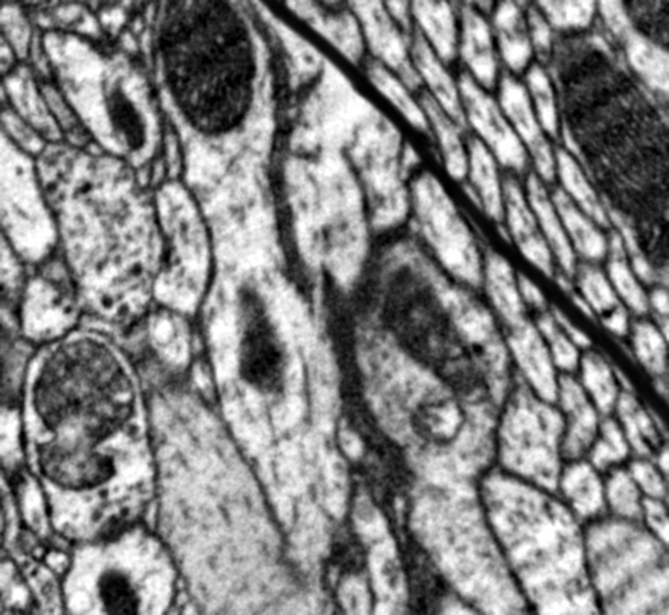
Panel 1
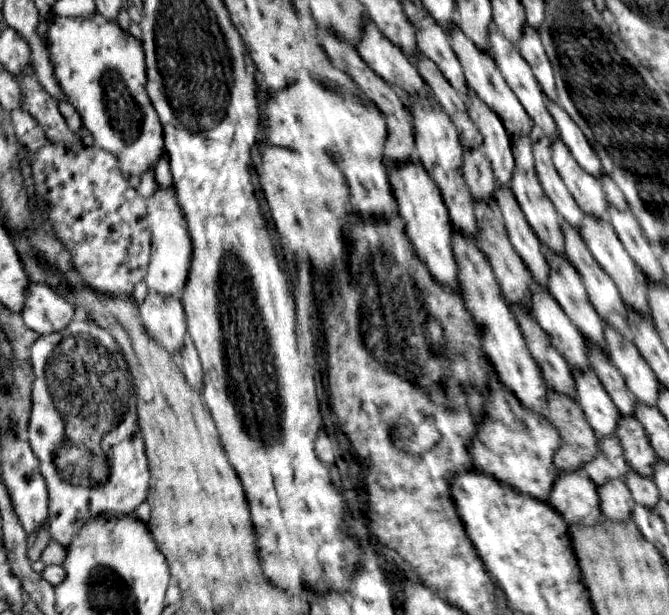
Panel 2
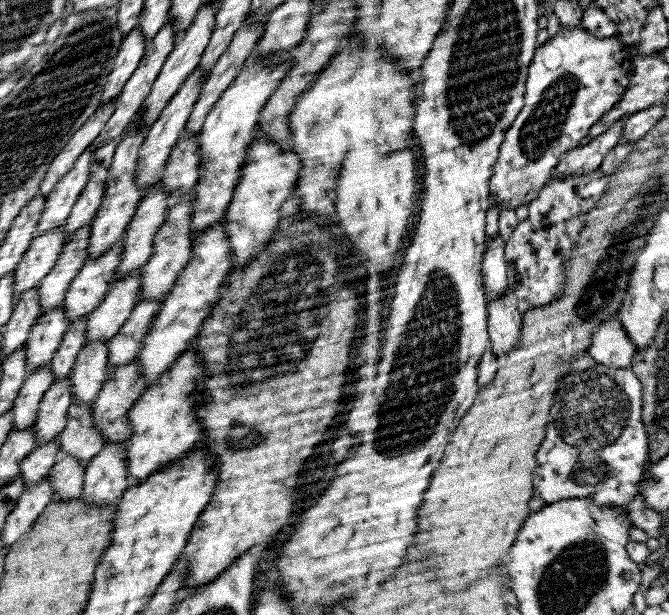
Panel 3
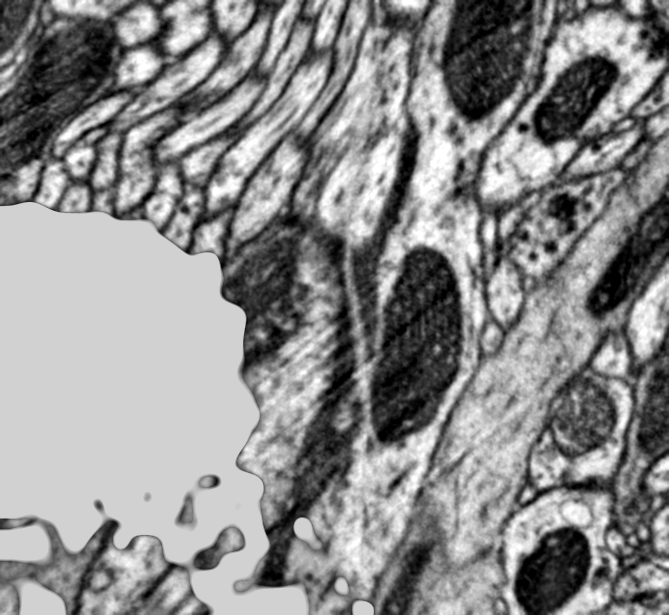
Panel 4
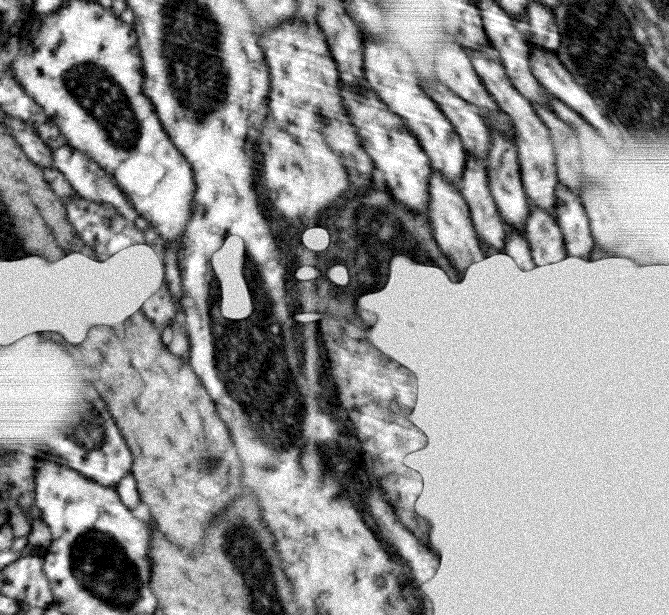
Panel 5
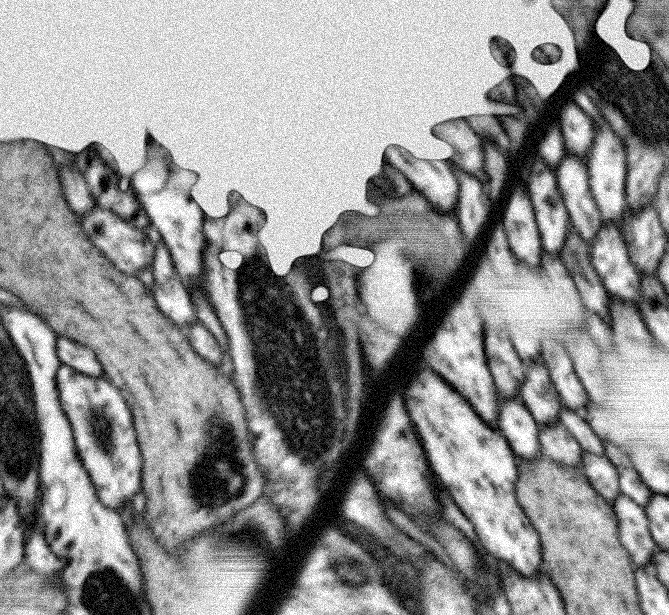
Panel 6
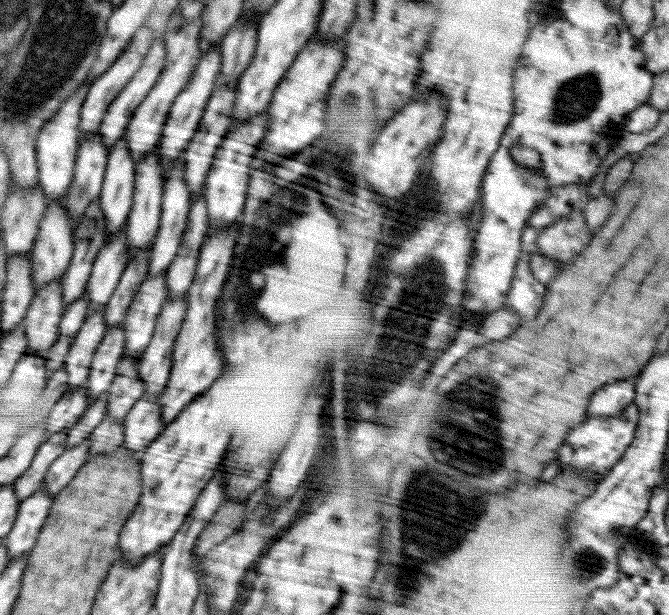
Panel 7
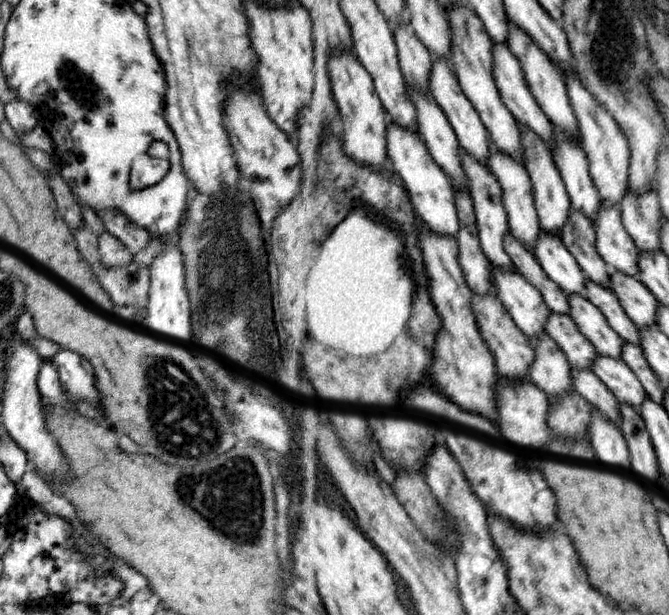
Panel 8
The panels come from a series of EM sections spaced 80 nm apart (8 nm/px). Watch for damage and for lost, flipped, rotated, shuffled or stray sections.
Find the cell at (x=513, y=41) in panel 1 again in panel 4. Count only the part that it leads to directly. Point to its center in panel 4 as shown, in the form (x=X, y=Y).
(x=185, y=20)

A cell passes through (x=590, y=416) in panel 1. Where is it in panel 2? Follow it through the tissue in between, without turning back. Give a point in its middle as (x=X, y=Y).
(x=582, y=441)

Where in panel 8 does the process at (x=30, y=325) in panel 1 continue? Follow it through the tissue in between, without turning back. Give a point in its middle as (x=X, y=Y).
(x=77, y=378)

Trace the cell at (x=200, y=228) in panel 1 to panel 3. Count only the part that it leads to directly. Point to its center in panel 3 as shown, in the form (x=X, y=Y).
(x=494, y=267)

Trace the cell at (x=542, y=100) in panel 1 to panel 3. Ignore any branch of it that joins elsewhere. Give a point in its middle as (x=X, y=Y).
(x=129, y=54)

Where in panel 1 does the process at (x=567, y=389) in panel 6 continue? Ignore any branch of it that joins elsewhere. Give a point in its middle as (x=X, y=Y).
(x=640, y=428)

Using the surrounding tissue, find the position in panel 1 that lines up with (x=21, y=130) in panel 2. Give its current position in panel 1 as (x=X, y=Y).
(x=20, y=141)

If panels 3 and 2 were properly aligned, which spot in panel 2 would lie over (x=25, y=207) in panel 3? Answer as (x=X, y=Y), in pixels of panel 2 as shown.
(x=611, y=177)

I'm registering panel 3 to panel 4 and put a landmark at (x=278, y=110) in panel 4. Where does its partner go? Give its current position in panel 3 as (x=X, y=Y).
(x=245, y=82)

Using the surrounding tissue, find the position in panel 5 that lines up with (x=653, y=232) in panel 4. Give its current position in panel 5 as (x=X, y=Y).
(x=18, y=249)

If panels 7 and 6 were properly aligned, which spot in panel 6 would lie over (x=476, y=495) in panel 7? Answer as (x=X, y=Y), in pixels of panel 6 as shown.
(x=200, y=526)

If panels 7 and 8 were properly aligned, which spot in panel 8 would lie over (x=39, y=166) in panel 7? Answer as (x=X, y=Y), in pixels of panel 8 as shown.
(x=630, y=188)

